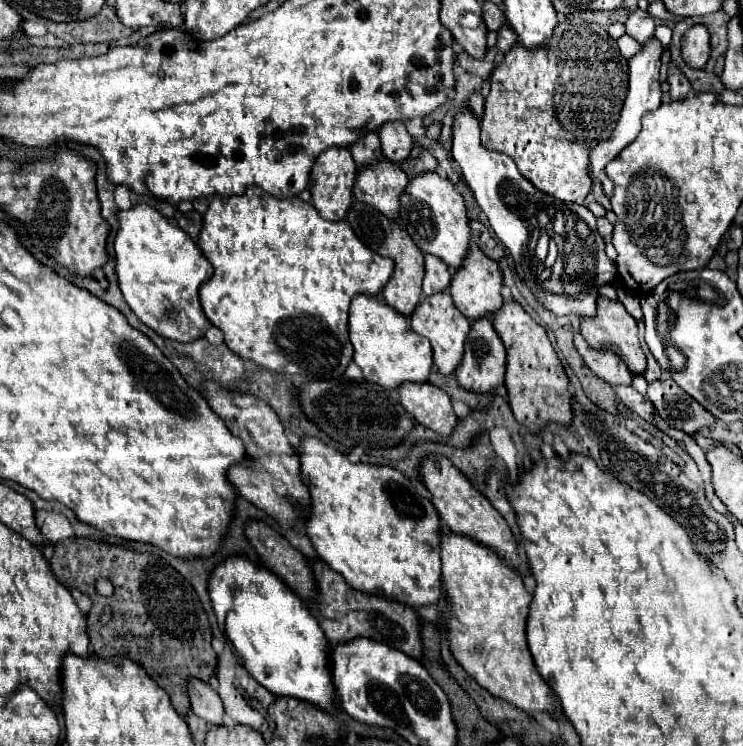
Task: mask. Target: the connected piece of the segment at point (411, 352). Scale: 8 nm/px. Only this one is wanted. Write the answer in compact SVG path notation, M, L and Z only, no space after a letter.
M355 295L349 309L349 339L355 349L353 361L361 367L365 379L381 387L395 389L403 381L423 383L431 373L433 353L429 341L409 329L409 319L393 307L387 307L379 297Z

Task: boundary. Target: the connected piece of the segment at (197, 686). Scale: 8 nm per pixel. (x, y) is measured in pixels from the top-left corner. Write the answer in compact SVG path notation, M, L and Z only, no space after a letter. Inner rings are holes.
M189 677L187 679L187 693L189 693L191 709L197 717L201 717L213 725L223 723L223 713L225 713L223 703L209 683L205 683L197 677Z

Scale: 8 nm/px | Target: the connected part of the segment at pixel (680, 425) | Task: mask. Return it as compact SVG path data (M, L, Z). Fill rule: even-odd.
M659 379L649 383L647 397L653 401L663 421L687 435L693 435L699 429L713 425L715 421L715 417L707 413L707 409L699 407L699 403L695 403L695 399L675 385L673 379Z

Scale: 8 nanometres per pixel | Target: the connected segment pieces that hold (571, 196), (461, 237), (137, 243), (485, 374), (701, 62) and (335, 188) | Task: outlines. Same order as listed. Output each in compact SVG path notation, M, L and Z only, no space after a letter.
M569 15L557 23L553 37L539 49L527 49L519 41L505 53L503 61L491 71L491 91L485 97L485 111L481 117L481 143L489 149L509 155L523 177L537 189L561 199L583 203L591 191L591 177L587 171L589 151L595 143L607 139L615 129L623 99L627 97L629 67L621 57L617 41L605 27L585 21L579 15Z
M427 171L427 175L417 175L415 179L409 181L399 201L401 201L401 211L397 221L411 235L417 247L423 253L431 253L443 259L449 267L459 269L467 255L469 235L471 235L465 201L459 189L447 177L441 177L435 171Z
M147 203L117 211L117 221L119 229L113 241L115 273L131 311L165 339L189 343L203 337L211 323L201 309L199 287L213 275L209 259L203 257L197 243L185 231L173 227Z
M479 317L473 321L471 333L467 335L463 361L459 363L455 377L459 383L463 383L465 389L481 391L481 393L491 393L495 389L495 385L503 381L503 377L505 377L505 347L501 343L501 339L497 337L489 317Z
M693 25L681 39L681 55L687 65L695 69L703 69L711 53L709 45L709 31L705 25Z
M331 147L319 155L315 161L315 167L311 169L311 201L313 207L319 211L319 215L327 221L341 221L351 205L351 189L355 183L357 165L351 159L351 153L345 147Z

